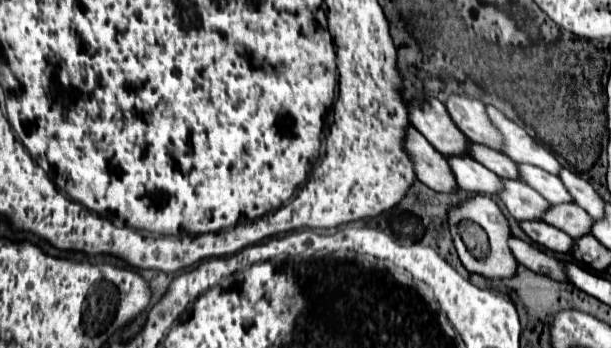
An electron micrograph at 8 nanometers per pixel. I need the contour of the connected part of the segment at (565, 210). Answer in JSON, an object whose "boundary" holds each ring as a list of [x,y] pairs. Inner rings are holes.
{"boundary":[[[563,203],[563,205],[553,205],[547,215],[545,221],[561,231],[565,231],[567,235],[571,235],[573,239],[579,235],[591,235],[591,223],[595,223],[587,211],[583,211],[579,205],[575,203]]]}

